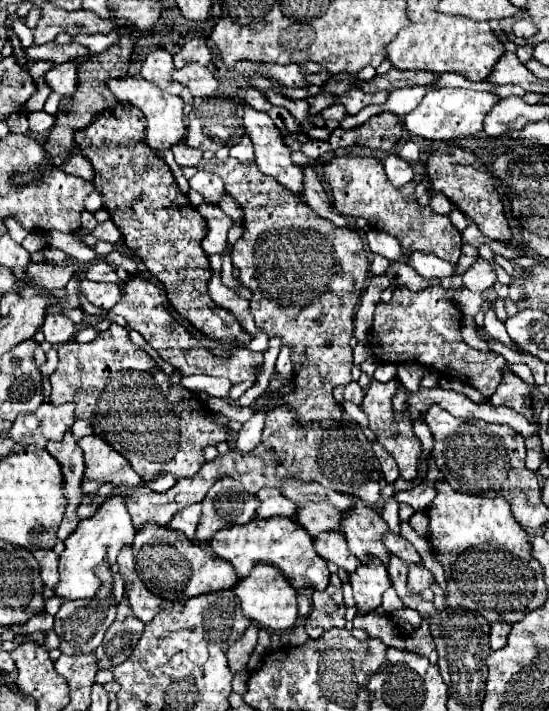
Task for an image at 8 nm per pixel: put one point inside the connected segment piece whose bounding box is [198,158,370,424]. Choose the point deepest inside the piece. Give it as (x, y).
(306, 276)

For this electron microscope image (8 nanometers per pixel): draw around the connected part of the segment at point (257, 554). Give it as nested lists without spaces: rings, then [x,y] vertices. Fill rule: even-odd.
[[[274,516],[268,520],[258,518],[244,526],[222,528],[220,532],[214,534],[210,546],[216,556],[228,560],[234,566],[240,578],[246,578],[248,572],[260,562],[272,564],[278,570],[282,570],[282,574],[286,576],[286,580],[294,590],[324,590],[330,578],[326,562],[314,550],[312,536],[308,536],[308,532],[304,532],[304,528],[298,526],[292,518],[282,516]]]

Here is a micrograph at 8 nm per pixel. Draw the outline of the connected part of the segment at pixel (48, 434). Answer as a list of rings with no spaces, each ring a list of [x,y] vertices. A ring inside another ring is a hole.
[[[42,404],[32,414],[20,414],[12,428],[8,430],[8,438],[16,444],[32,444],[36,448],[46,448],[50,440],[62,440],[64,432],[74,424],[74,406],[62,404]]]

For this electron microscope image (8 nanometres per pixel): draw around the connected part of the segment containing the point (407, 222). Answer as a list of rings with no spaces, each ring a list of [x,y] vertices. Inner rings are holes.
[[[362,156],[334,158],[322,166],[322,172],[330,184],[334,208],[342,216],[366,218],[370,228],[396,236],[404,250],[420,250],[448,262],[458,262],[462,250],[462,234],[452,226],[448,216],[440,216],[432,208],[420,206],[414,200],[414,182],[410,182],[408,188],[394,188],[384,172],[382,162]]]

